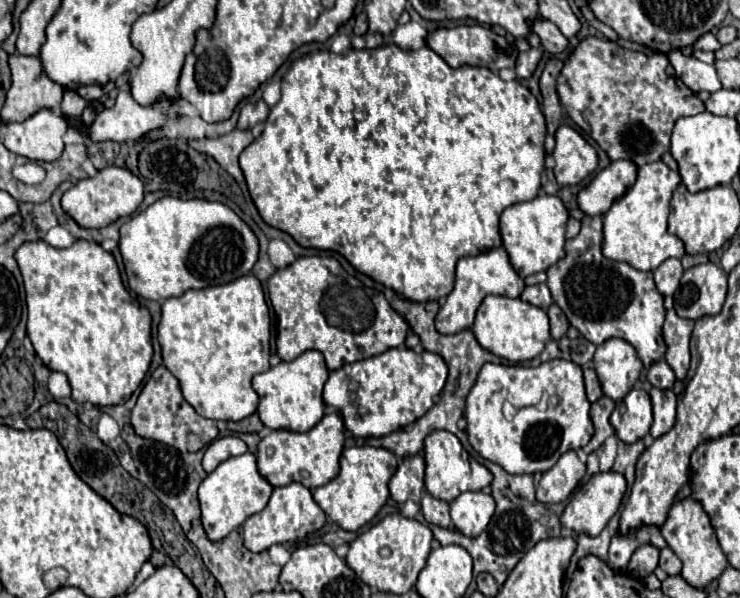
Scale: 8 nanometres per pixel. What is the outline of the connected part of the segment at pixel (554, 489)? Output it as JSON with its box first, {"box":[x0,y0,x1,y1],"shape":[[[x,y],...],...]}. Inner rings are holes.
{"box":[536,450,586,504],"shape":[[[574,450],[560,456],[560,460],[544,472],[538,488],[536,488],[536,500],[542,504],[556,504],[564,502],[572,490],[580,484],[582,476],[586,474],[586,464],[578,458]]]}

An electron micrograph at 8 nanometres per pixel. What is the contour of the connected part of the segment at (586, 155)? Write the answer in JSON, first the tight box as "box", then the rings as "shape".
{"box":[554,124,596,186],"shape":[[[562,124],[556,130],[556,148],[554,148],[554,176],[560,186],[580,184],[588,178],[596,166],[596,150],[578,134],[574,128]]]}

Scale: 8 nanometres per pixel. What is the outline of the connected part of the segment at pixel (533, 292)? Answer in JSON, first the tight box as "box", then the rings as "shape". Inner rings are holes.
{"box":[520,284,552,310],"shape":[[[534,284],[534,286],[526,286],[526,290],[520,296],[524,302],[530,302],[542,310],[548,310],[548,306],[552,304],[550,298],[550,290],[546,284]]]}

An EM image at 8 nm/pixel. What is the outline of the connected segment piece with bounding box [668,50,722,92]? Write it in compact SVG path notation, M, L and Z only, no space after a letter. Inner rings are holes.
M680 50L668 54L670 64L676 70L676 76L692 90L692 92L716 92L722 88L718 72L714 64L704 64L692 56L684 56Z

